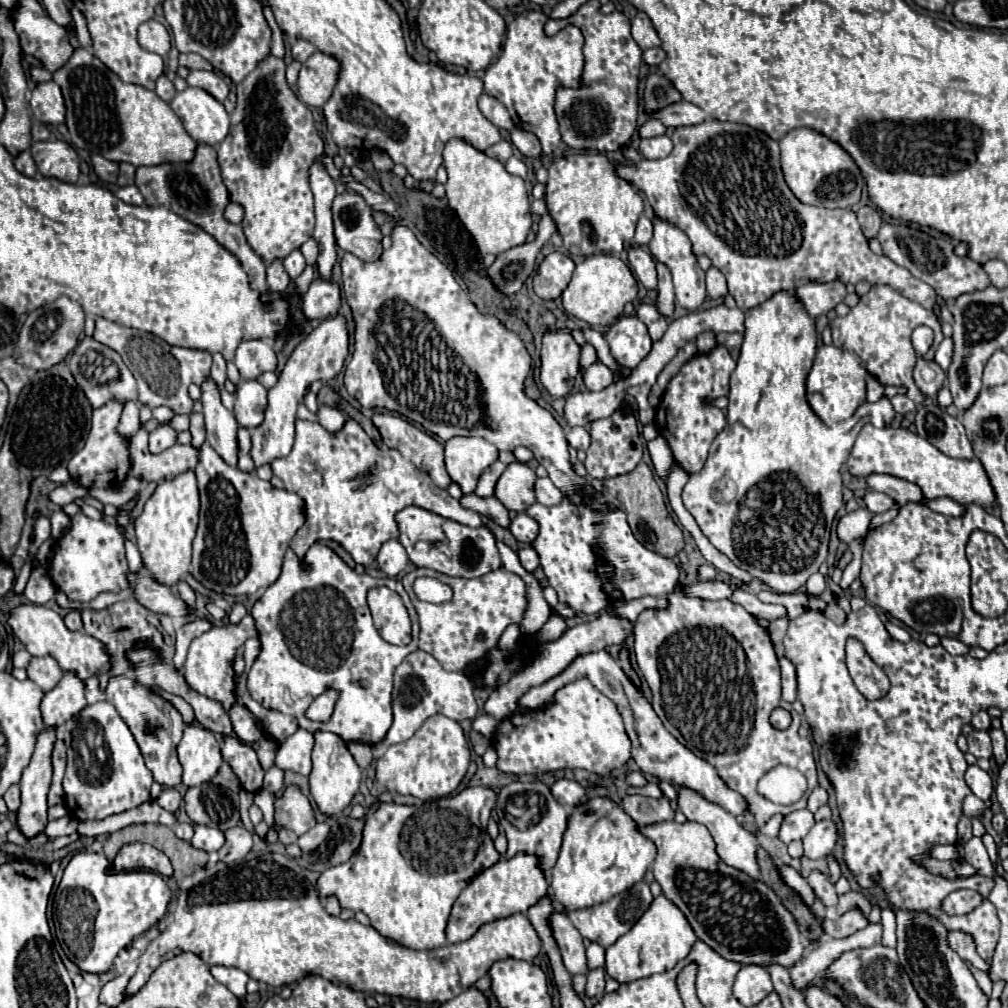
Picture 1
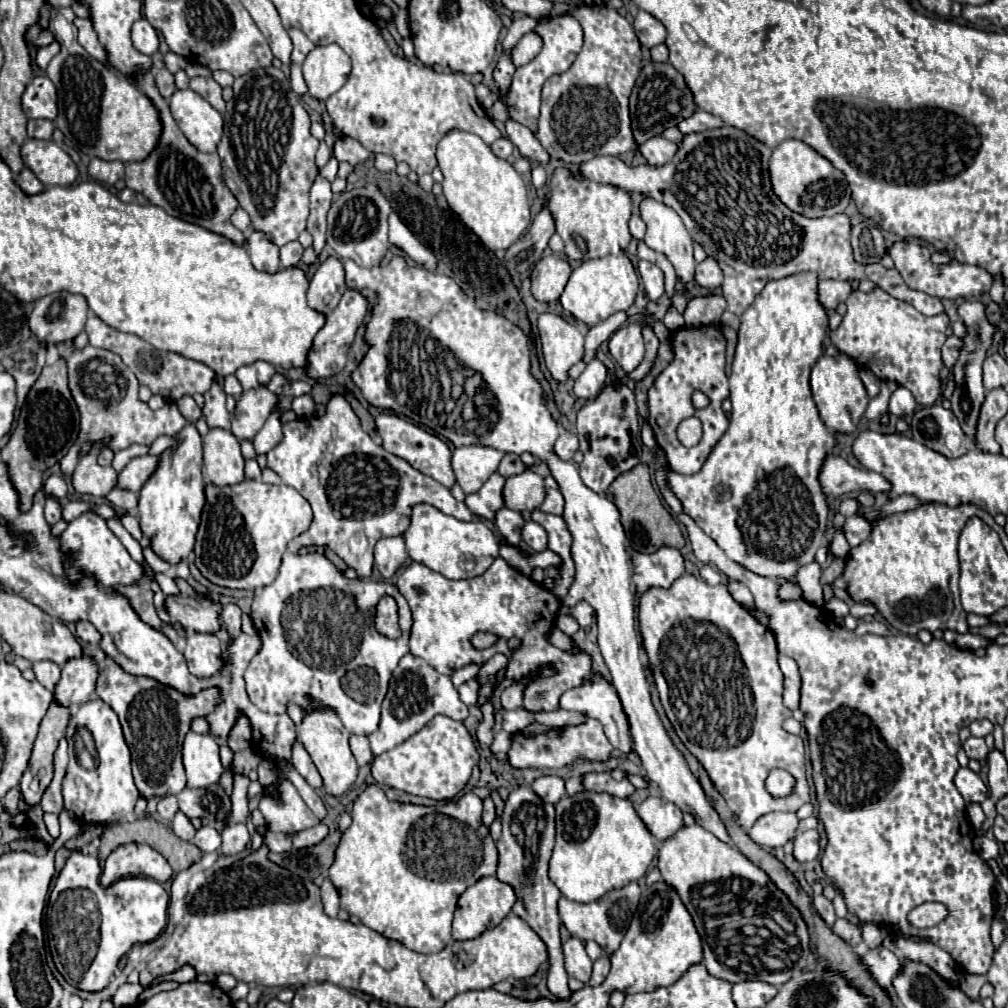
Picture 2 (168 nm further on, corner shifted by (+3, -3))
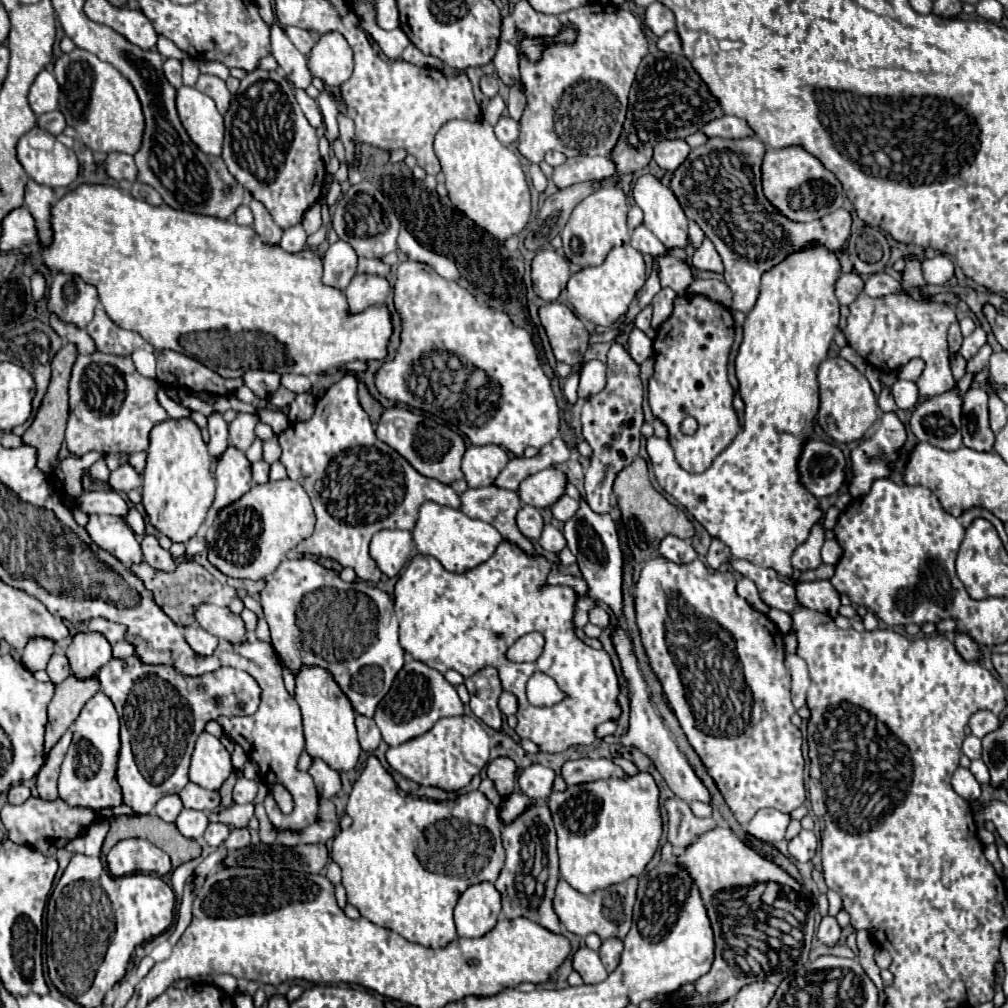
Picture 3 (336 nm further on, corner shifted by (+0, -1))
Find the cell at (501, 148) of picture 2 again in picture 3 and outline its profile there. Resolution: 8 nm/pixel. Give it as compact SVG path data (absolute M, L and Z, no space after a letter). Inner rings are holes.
M502 116L494 126L494 132L502 144L512 144L518 140L518 122L510 116Z

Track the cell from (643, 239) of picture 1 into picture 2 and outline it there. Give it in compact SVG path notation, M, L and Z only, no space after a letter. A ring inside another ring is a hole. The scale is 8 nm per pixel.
M631 216L629 230L631 230L631 236L635 240L643 240L643 236L645 236L645 222L639 216Z

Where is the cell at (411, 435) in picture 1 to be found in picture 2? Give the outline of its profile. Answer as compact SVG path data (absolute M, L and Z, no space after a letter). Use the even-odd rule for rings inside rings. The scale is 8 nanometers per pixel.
M379 414L379 416L375 418L375 424L377 424L379 436L383 438L383 448L387 452L407 460L413 468L417 468L419 472L435 478L445 488L451 488L455 484L455 474L451 470L451 450L439 436L429 434L427 430L423 430L423 428L403 420L403 418L395 418L395 414Z

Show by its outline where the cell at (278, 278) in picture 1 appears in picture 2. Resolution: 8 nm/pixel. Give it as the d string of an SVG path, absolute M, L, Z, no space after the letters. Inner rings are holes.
M251 232L247 238L247 252L251 262L261 272L279 272L279 248L265 238L263 232Z

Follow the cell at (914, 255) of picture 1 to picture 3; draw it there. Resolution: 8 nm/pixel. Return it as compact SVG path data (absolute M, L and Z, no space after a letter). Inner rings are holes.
M908 256L906 258L906 270L902 272L902 286L906 290L912 290L912 288L920 288L924 286L924 276L922 276L922 270L920 270L920 260L916 260L914 256Z

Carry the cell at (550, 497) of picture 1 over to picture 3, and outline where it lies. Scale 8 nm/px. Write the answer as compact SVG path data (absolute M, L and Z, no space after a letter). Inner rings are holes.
M564 494L564 496L552 506L552 514L554 514L554 518L566 522L566 520L570 520L570 518L578 512L578 506L580 506L580 504L578 504L576 500L572 500L568 494Z

